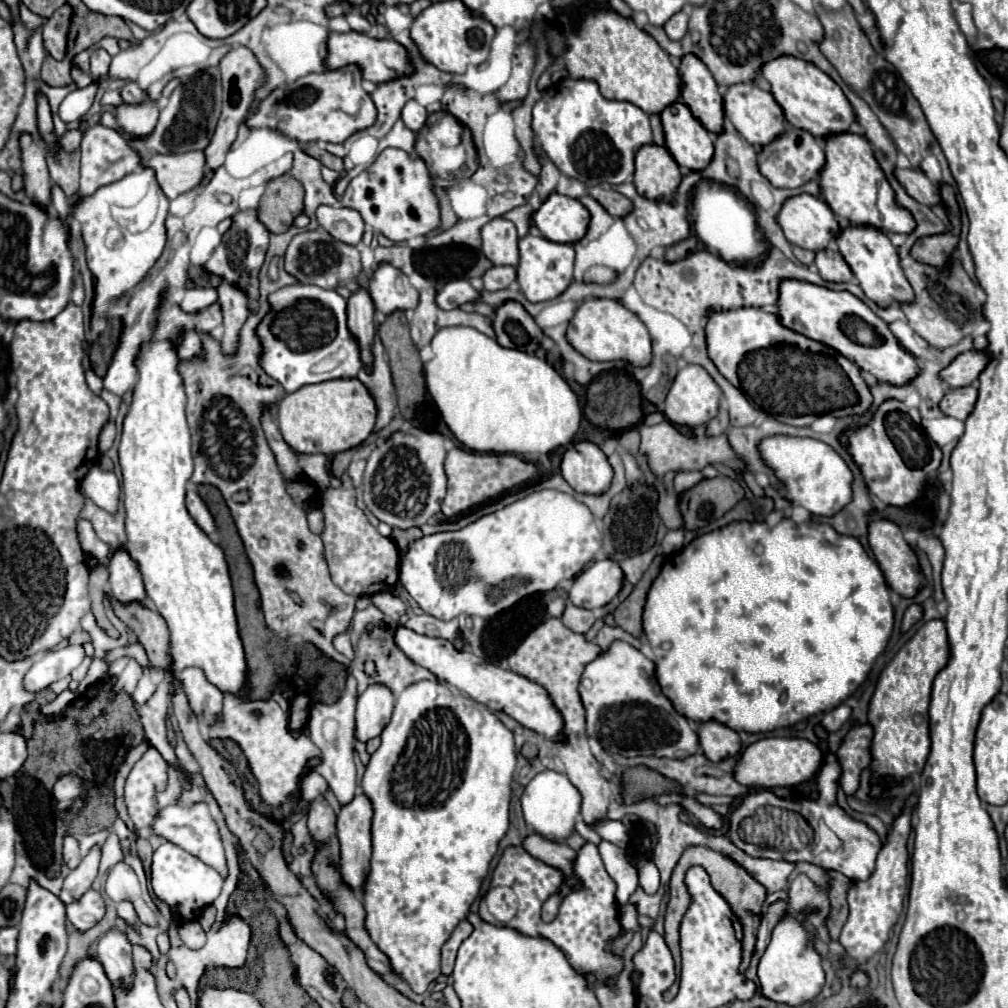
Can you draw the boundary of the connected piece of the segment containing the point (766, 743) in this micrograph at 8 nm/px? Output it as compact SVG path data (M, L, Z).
M764 737L752 745L748 745L734 767L734 777L738 777L740 785L746 787L792 787L802 781L808 781L822 763L822 751L806 739L786 739L786 737Z

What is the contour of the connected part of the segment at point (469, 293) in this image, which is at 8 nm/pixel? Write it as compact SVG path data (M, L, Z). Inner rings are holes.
M466 279L450 281L436 291L436 305L440 309L456 309L458 305L476 299L478 299L478 291Z

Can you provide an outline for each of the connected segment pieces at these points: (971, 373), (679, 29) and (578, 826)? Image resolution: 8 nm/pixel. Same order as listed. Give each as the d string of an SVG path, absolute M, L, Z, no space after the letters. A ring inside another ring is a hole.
M966 351L960 353L956 359L950 361L948 367L944 367L938 375L944 383L948 383L952 389L970 385L972 381L978 379L980 371L986 367L988 355L984 351Z
M678 11L674 13L674 17L670 17L670 21L666 21L664 25L664 31L670 39L682 39L684 33L688 31L688 15L684 11Z
M579 814L576 818L574 829L584 839L594 843L595 845L598 845L598 843L602 840L601 837L584 822L581 814Z

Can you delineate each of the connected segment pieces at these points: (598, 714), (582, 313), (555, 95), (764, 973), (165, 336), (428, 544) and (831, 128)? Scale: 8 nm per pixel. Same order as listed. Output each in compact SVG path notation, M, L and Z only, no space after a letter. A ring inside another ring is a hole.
M612 641L606 651L602 651L590 665L586 665L582 673L582 681L578 685L578 693L582 705L586 709L586 731L588 737L594 737L602 743L608 753L618 753L622 757L670 757L682 759L686 755L694 755L698 751L698 735L690 729L686 717L682 717L668 697L662 695L656 679L654 679L654 663L644 657L636 647L626 641Z
M590 299L578 305L572 327L566 331L568 343L588 357L590 361L614 361L614 359L626 359L632 365L648 365L652 359L652 345L646 325L640 321L640 317L632 311L628 311L620 301L614 299Z
M562 79L560 83L548 87L542 93L542 99L534 105L532 111L532 131L542 145L544 153L552 159L552 163L568 177L574 177L582 183L588 185L618 185L624 183L632 177L634 173L634 153L638 147L652 143L652 131L650 131L650 121L648 115L638 109L636 105L628 101L612 101L604 99L600 95L598 83L588 81L588 79Z
M786 915L776 925L772 933L772 941L758 965L760 991L780 1003L802 1005L804 1001L812 1001L822 985L824 985L824 969L820 963L820 955L814 951L810 943L810 933L800 925L796 915Z
M218 301L196 315L184 313L176 303L170 303L170 309L162 305L154 341L148 347L142 347L138 359L140 381L134 387L134 399L124 419L118 447L126 505L126 549L140 565L146 593L170 629L170 671L164 673L156 693L146 705L140 707L138 713L146 739L176 769L182 789L190 789L192 773L186 771L166 741L164 725L176 673L184 667L200 667L212 685L216 685L222 693L232 695L244 691L248 683L248 665L242 639L238 635L232 583L224 553L194 523L184 505L186 481L192 475L192 453L184 413L186 395L182 379L176 371L178 357L174 341L184 331L192 329L204 335L218 325L222 325L222 307Z
M542 489L514 501L512 505L506 505L500 511L488 513L458 531L442 531L412 541L410 547L402 553L398 583L420 605L420 609L432 617L450 621L464 613L468 617L488 619L528 595L552 591L558 583L578 575L584 565L590 563L598 553L602 545L600 539L600 529L586 505L574 501L574 497L568 493Z
M786 55L774 57L774 61L766 61L766 65L762 65L760 75L770 83L770 93L782 107L786 121L794 127L806 129L812 135L826 137L830 133L848 131L850 123L856 119L842 89L810 61Z

